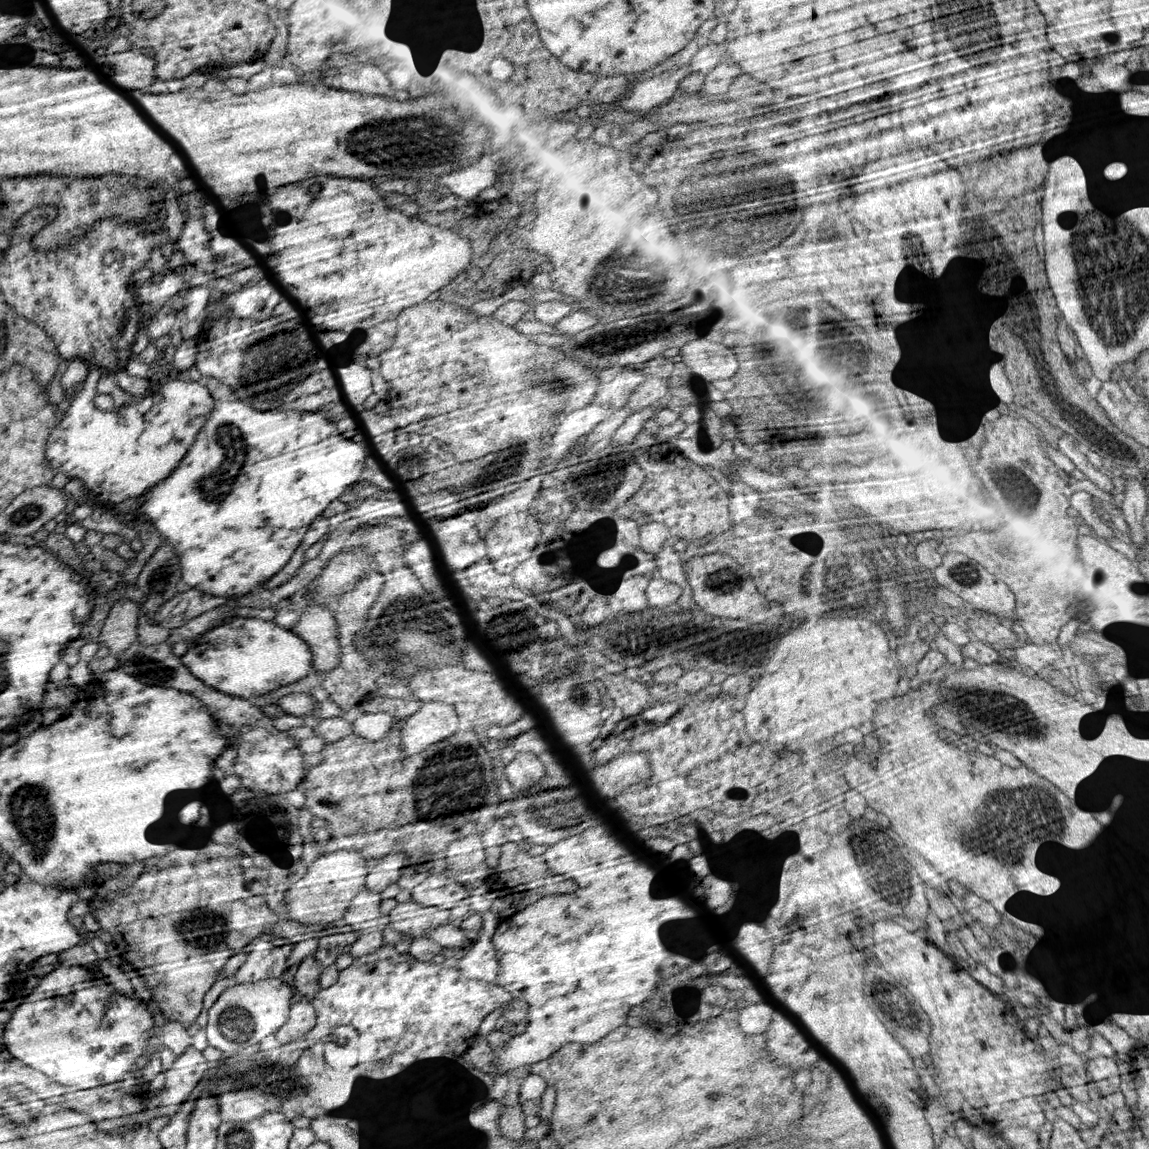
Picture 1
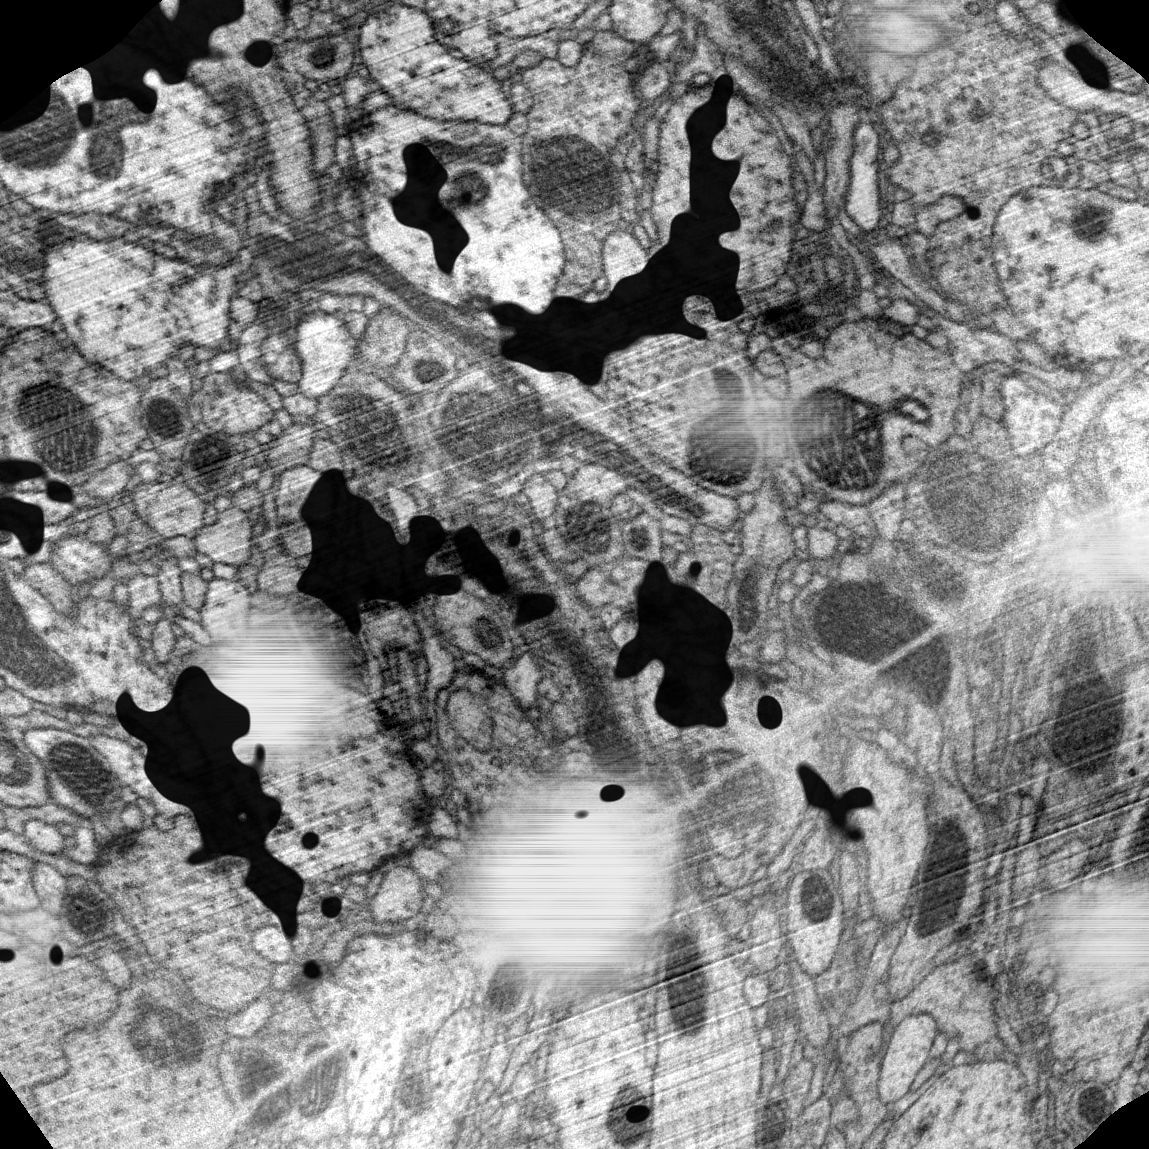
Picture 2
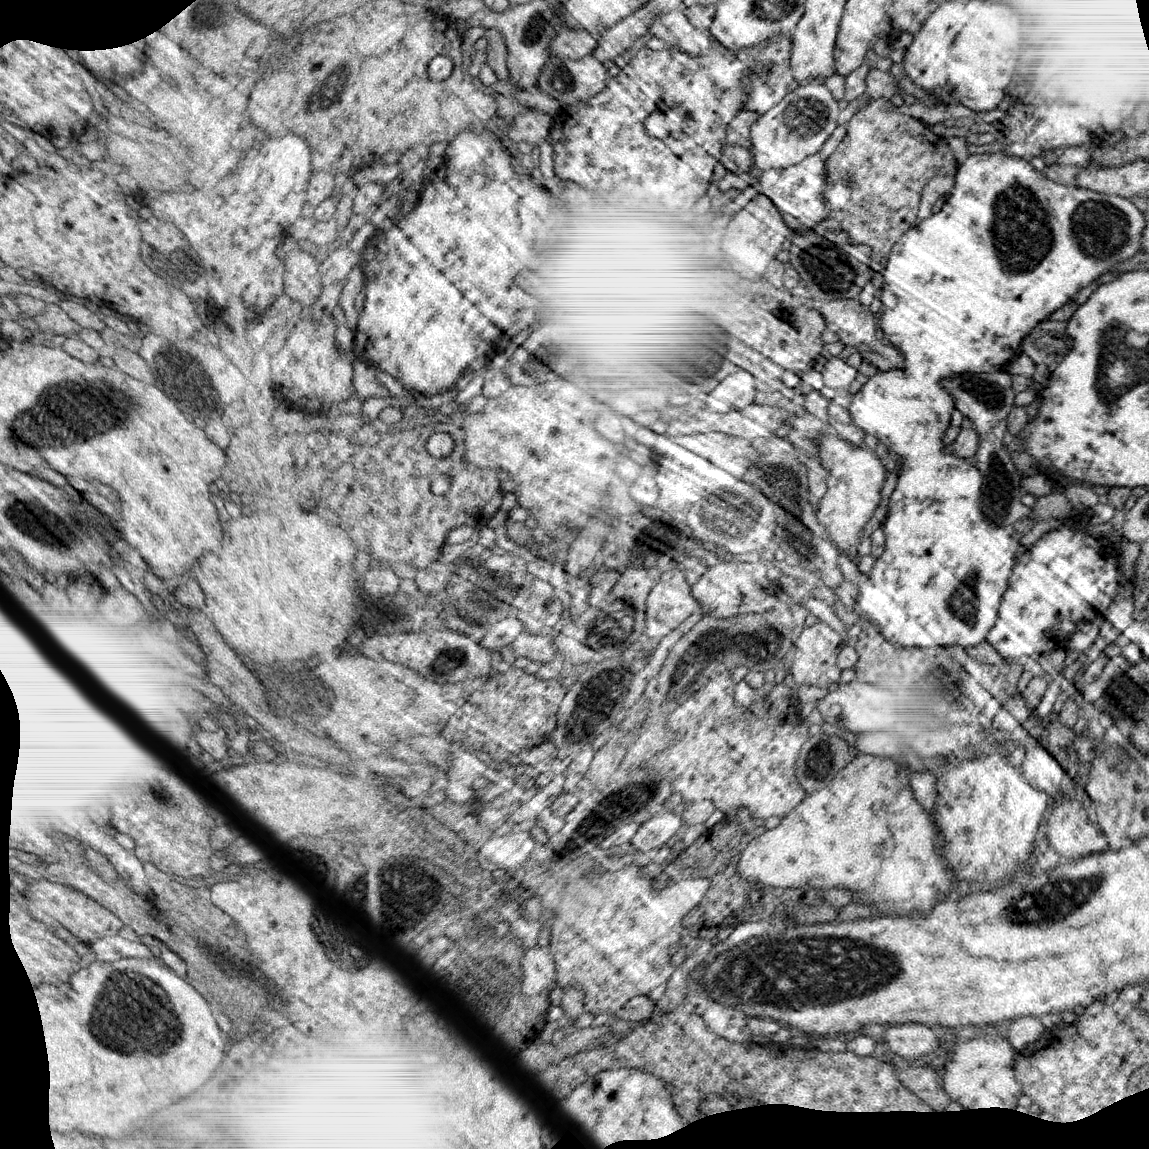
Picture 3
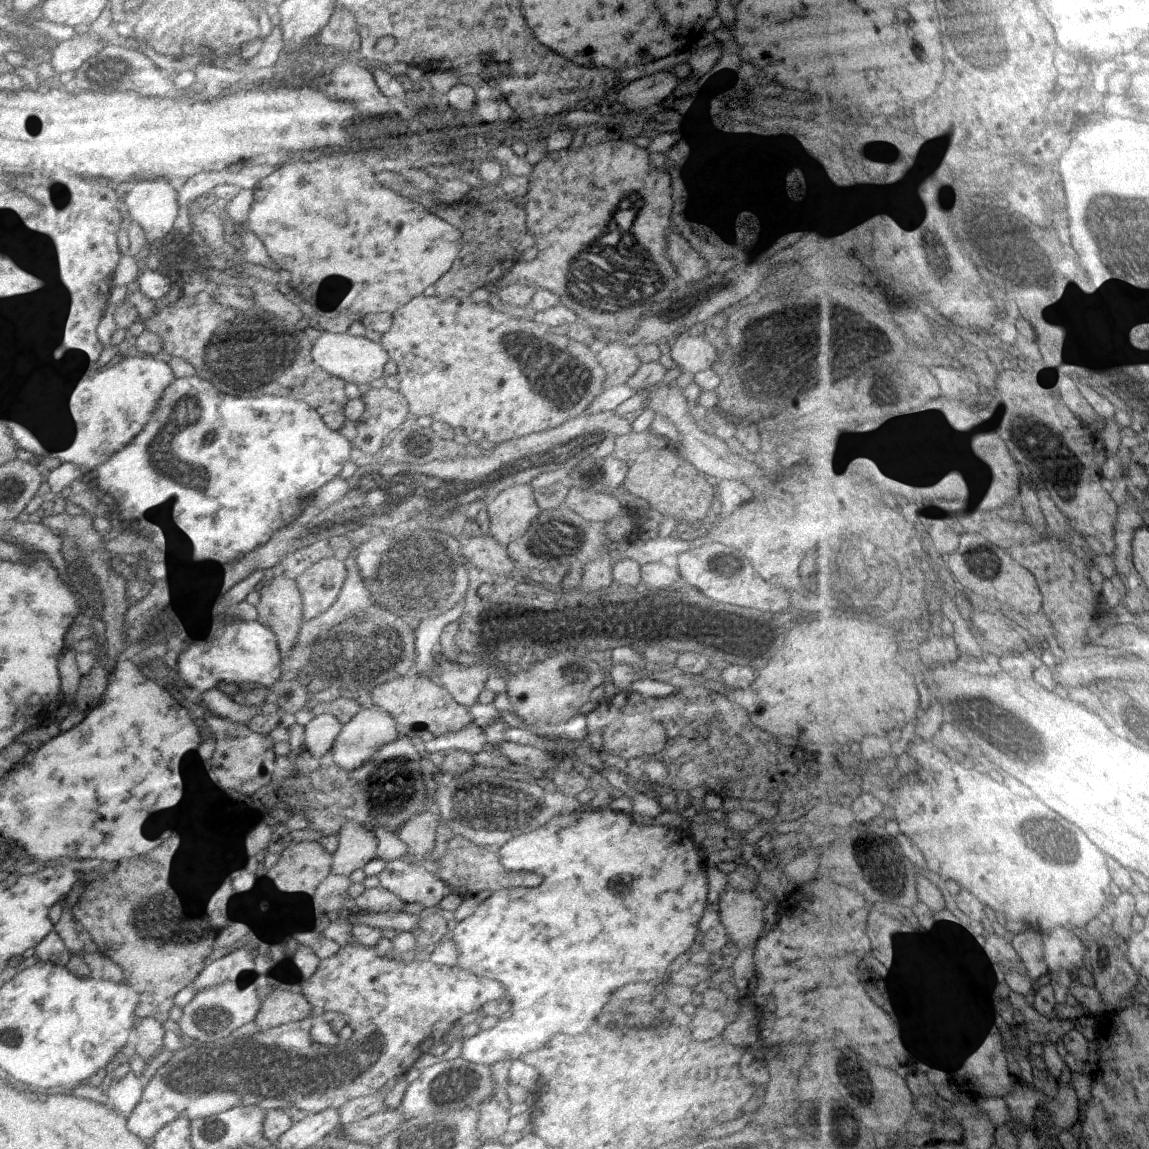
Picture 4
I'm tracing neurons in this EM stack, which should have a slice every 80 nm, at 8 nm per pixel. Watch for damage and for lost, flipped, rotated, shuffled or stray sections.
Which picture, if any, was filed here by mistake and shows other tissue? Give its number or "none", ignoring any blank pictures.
none

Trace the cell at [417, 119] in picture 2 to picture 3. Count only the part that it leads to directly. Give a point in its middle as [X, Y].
[1010, 242]

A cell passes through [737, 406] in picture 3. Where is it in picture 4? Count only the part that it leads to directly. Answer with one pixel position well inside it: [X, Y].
[371, 730]

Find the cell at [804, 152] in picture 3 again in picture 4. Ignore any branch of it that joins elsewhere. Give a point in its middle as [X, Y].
[214, 1013]

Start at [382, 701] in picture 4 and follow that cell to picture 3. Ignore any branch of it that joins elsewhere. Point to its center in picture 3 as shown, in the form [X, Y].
[758, 420]

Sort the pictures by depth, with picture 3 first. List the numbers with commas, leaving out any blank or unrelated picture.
3, 1, 4, 2

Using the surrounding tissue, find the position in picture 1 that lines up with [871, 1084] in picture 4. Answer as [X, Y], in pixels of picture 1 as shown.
[888, 1111]

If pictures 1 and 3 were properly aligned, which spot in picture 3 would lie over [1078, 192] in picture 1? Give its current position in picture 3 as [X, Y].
[195, 1063]

